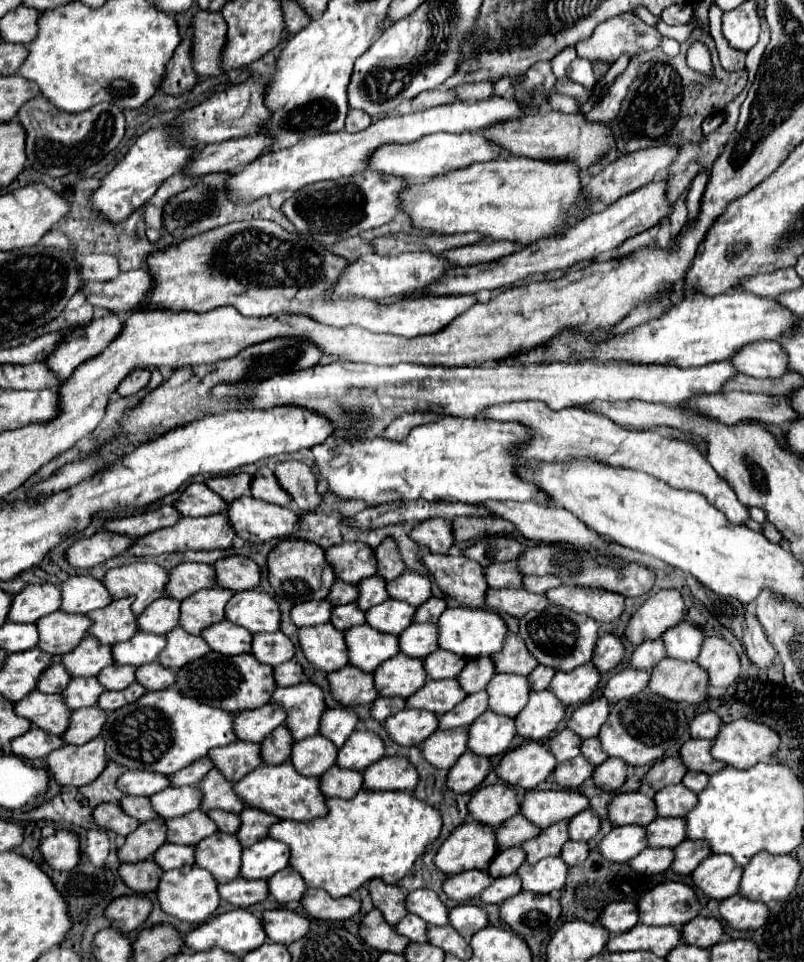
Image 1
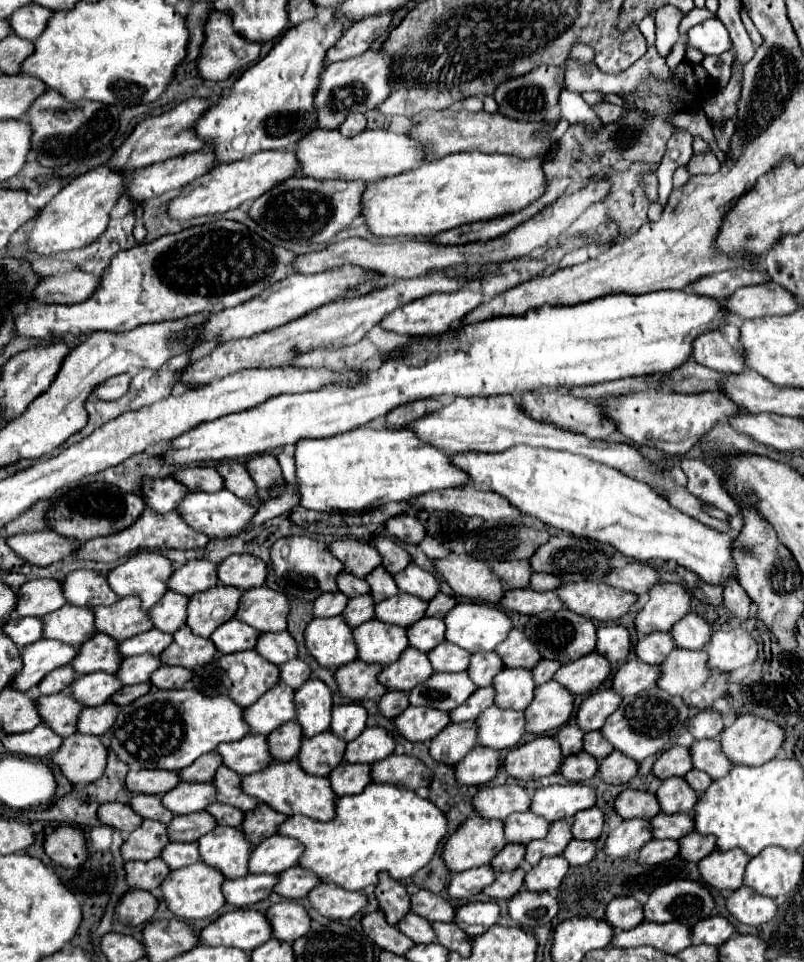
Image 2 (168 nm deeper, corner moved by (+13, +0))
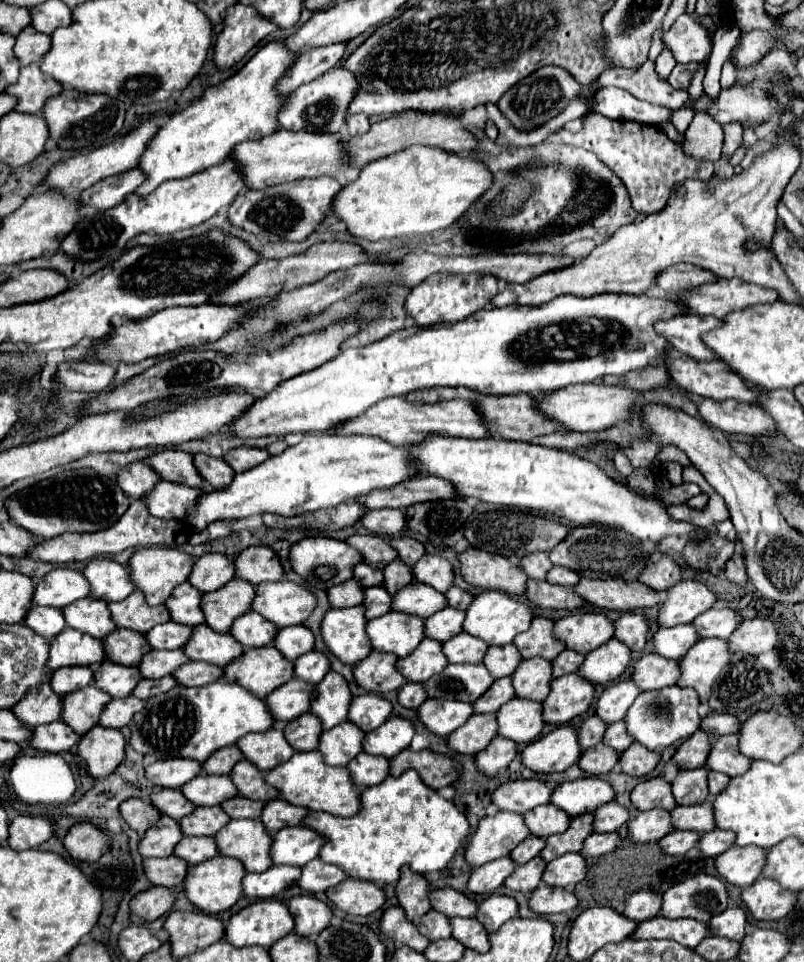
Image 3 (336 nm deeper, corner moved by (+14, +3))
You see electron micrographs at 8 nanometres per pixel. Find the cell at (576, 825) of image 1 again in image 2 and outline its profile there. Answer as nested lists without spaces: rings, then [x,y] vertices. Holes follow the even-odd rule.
[[[590,807],[586,811],[580,811],[578,815],[574,815],[574,827],[572,827],[574,837],[596,841],[602,835],[604,823],[606,823],[606,817],[600,807]]]

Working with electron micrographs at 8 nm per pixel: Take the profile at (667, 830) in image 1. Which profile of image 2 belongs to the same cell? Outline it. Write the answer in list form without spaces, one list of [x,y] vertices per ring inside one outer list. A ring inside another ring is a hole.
[[[658,813],[652,819],[654,825],[654,839],[682,839],[694,829],[694,819],[688,813]]]

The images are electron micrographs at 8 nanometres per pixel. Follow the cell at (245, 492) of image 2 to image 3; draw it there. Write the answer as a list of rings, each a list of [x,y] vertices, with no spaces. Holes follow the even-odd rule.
[[[195,454],[195,464],[201,476],[211,484],[215,490],[225,490],[233,482],[233,468],[221,458],[213,458],[207,454]]]

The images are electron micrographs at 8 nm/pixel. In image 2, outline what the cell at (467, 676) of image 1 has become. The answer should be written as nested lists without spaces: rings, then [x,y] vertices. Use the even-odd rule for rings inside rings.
[[[474,653],[472,655],[472,663],[468,667],[468,675],[470,679],[474,679],[474,683],[478,687],[488,687],[492,685],[494,675],[498,675],[504,669],[504,661],[498,653]]]

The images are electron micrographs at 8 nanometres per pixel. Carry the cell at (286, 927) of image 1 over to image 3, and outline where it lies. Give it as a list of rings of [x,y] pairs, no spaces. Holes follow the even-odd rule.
[[[295,896],[289,900],[289,912],[293,916],[293,932],[299,936],[319,934],[331,918],[331,908],[313,896]]]

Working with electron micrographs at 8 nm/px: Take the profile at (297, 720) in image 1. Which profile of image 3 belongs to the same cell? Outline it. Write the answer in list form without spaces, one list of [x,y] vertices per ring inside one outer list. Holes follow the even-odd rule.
[[[327,672],[325,678],[315,688],[317,688],[317,692],[313,696],[311,712],[321,720],[321,728],[329,730],[329,728],[345,722],[347,720],[347,708],[349,708],[349,702],[351,702],[351,692],[349,692],[347,680],[337,672]]]

